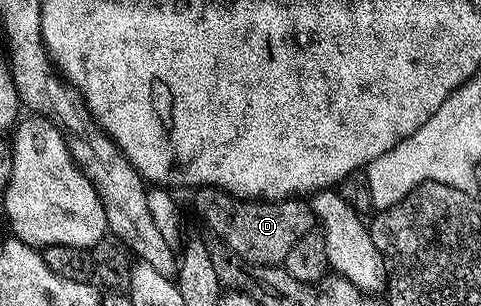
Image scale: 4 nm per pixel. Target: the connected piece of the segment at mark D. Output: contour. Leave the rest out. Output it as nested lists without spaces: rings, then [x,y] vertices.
[[[208,187],[198,188],[194,193],[197,194],[193,197],[193,209],[201,216],[202,223],[214,233],[212,236],[227,247],[231,247],[231,251],[235,251],[235,255],[239,255],[242,261],[252,266],[280,266],[287,259],[287,251],[291,251],[291,247],[295,247],[295,243],[299,243],[299,239],[303,239],[303,235],[314,232],[315,229],[313,210],[306,202],[304,205],[304,200],[301,199],[247,201],[243,197],[232,197],[222,189]]]

